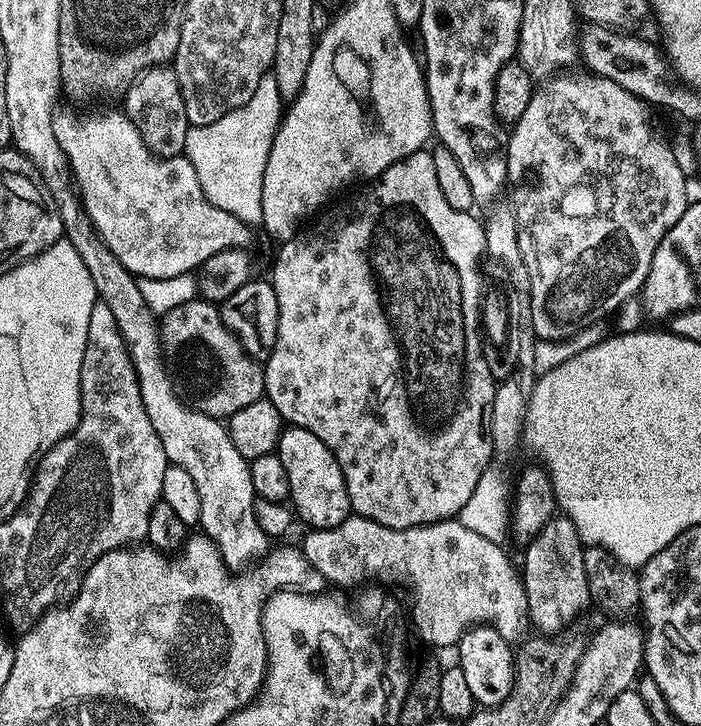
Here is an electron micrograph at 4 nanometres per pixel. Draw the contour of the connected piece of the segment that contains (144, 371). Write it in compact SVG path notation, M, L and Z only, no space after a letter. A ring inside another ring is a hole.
M73 235L72 245L82 254L82 262L86 262L86 270L90 270L94 278L99 303L110 306L110 314L114 314L114 322L136 371L136 384L140 387L146 418L150 418L150 426L154 426L154 434L158 434L158 442L162 442L162 450L166 450L168 463L182 466L182 470L194 478L202 506L199 531L220 552L228 570L247 569L263 560L270 551L270 538L262 526L258 526L258 518L254 518L257 498L254 482L250 482L250 461L234 450L227 427L217 417L202 414L182 399L177 385L168 375L160 345L158 316L148 305L145 289L136 285L139 284L137 277L128 272L95 235L87 235Z

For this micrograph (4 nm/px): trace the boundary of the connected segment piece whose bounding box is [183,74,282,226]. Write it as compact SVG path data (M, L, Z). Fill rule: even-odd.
M269 74L262 78L262 82L258 82L258 90L254 90L246 106L230 110L230 114L218 118L218 122L210 122L210 126L189 127L186 134L183 155L187 156L194 166L194 174L198 174L198 182L202 186L205 198L214 206L218 206L218 210L226 210L226 214L236 216L249 226L259 225L262 218L262 174L281 115L282 101L278 94L278 82Z

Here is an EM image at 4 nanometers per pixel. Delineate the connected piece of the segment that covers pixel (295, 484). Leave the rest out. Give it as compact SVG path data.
M288 426L280 433L275 453L282 458L282 467L290 481L290 503L295 515L299 519L301 516L309 529L333 528L348 519L352 503L346 490L346 478L342 478L342 466L338 466L338 458L330 454L326 442L314 438L310 430Z

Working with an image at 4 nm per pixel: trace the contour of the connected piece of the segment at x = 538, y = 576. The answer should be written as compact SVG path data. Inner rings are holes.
M556 514L552 520L538 530L535 538L526 545L524 552L524 572L522 568L522 579L524 581L524 593L526 594L526 606L528 607L528 620L537 633L560 634L564 628L584 607L590 604L590 593L588 591L588 579L586 578L586 566L584 565L584 549L578 530L574 522L563 514Z

